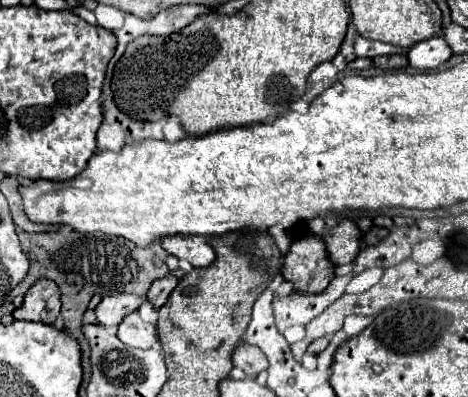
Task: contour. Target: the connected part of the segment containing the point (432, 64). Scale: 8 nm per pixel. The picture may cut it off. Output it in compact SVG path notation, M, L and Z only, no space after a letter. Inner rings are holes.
M440 35L428 41L420 41L408 51L408 61L414 69L436 69L444 65L450 57L452 57L452 49L448 47L446 39Z

